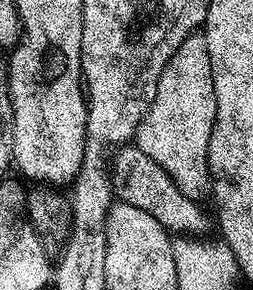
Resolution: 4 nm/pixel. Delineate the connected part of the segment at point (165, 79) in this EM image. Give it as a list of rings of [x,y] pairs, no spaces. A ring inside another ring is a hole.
[[[190,34],[190,41],[181,41],[164,70],[153,103],[141,119],[134,138],[147,157],[156,161],[177,184],[196,183],[208,175],[208,146],[216,120],[216,98],[212,80],[212,62],[208,42],[203,34]]]

